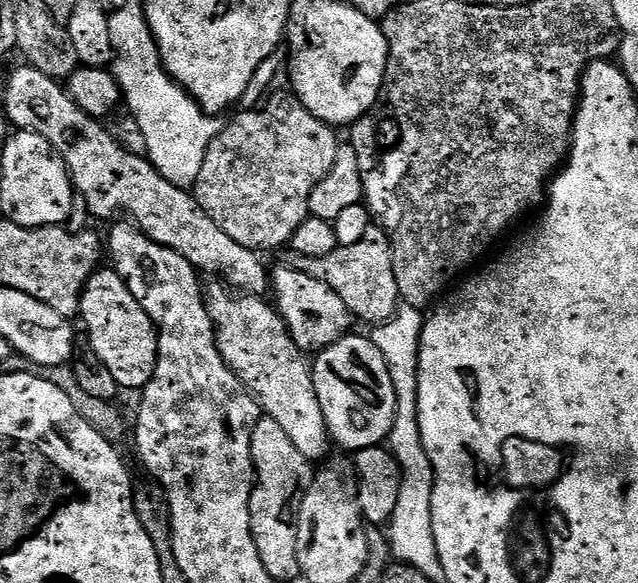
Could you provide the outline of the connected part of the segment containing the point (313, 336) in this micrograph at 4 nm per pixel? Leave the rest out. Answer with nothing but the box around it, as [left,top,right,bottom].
[273,264,353,352]

